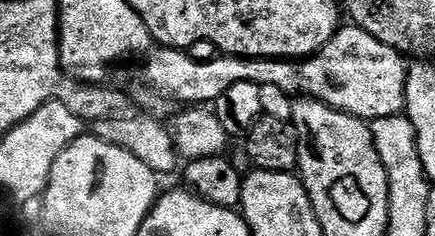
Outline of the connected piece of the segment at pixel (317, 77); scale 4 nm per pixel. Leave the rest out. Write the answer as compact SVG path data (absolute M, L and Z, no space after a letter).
M355 26L341 27L331 44L302 60L263 60L223 54L217 57L217 60L195 60L187 51L160 46L147 57L148 65L140 76L154 91L181 100L184 106L211 105L237 82L254 82L260 88L278 86L288 96L321 100L365 122L399 116L407 105L409 61L398 50L386 46L386 42L378 42L378 38Z

